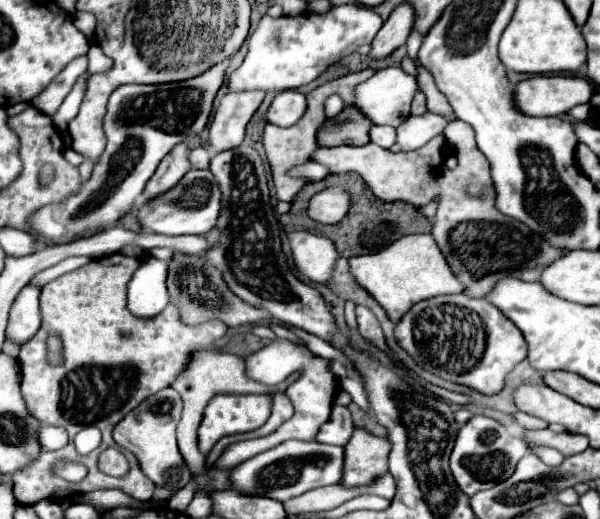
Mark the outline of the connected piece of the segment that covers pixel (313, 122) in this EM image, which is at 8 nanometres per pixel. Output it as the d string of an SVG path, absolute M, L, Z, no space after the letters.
M366 69L366 71L360 71L360 73L350 73L350 75L344 75L340 79L334 79L334 81L328 81L320 87L316 87L314 91L310 91L306 95L306 113L304 117L300 117L300 121L292 127L286 127L286 129L280 129L276 125L266 125L264 127L264 135L262 135L262 143L264 143L264 151L266 151L266 157L268 157L268 163L270 163L270 169L272 169L272 181L274 181L274 189L276 189L276 197L278 201L292 201L294 195L300 191L302 185L306 185L306 181L302 179L292 179L292 177L286 177L286 171L294 165L300 165L300 163L306 163L310 159L310 155L318 149L316 145L316 131L318 127L322 125L324 121L324 101L330 97L330 95L340 95L342 99L346 99L346 95L354 93L354 87L364 81L366 77L370 77L374 71L372 69Z

